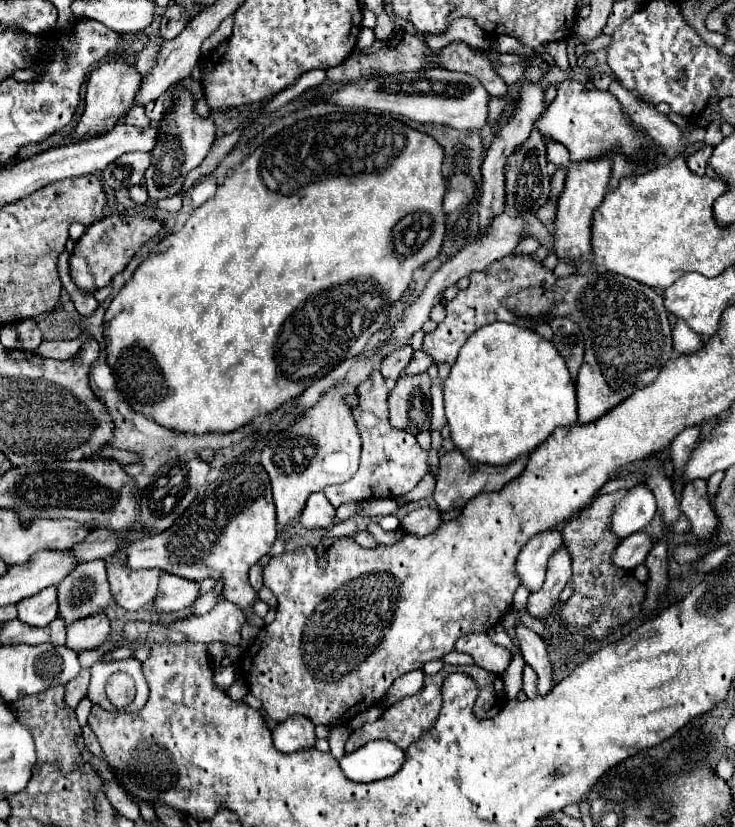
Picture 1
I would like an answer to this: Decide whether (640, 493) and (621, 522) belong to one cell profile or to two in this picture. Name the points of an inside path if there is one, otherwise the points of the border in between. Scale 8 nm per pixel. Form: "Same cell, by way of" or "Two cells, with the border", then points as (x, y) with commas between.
Same cell, by way of (632, 508)

